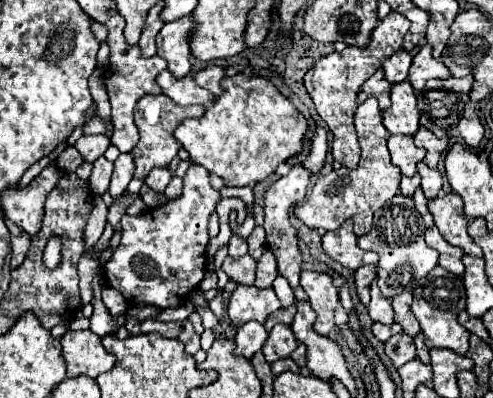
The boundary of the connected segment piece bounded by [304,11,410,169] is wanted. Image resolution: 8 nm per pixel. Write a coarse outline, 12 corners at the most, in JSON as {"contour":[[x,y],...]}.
{"contour":[[392,11],[368,47],[324,55],[304,75],[334,135],[332,155],[360,161],[360,87],[402,49],[410,21]]}

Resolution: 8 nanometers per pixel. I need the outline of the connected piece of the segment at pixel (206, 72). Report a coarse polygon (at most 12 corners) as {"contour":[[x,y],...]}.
{"contour":[[206,67],[194,75],[196,83],[222,95],[220,79],[226,75],[222,67]]}

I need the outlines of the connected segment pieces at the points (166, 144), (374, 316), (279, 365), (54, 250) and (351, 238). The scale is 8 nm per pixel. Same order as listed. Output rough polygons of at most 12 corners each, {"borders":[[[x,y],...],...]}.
{"borders":[[[144,95],[134,121],[140,131],[134,177],[168,167],[180,143],[174,129],[204,115],[166,95]],[[372,285],[368,315],[372,321],[392,325],[392,305]],[[278,359],[272,365],[272,375],[284,371],[298,373],[298,365],[288,359]],[[52,237],[44,249],[44,265],[60,263],[60,237]],[[352,221],[324,233],[324,253],[346,269],[376,265],[374,251],[356,245]]]}

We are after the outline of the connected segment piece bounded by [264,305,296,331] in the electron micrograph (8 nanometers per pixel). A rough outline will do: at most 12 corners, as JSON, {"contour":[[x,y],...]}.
{"contour":[[296,305],[282,307],[264,321],[266,331],[276,323],[290,325]]}

